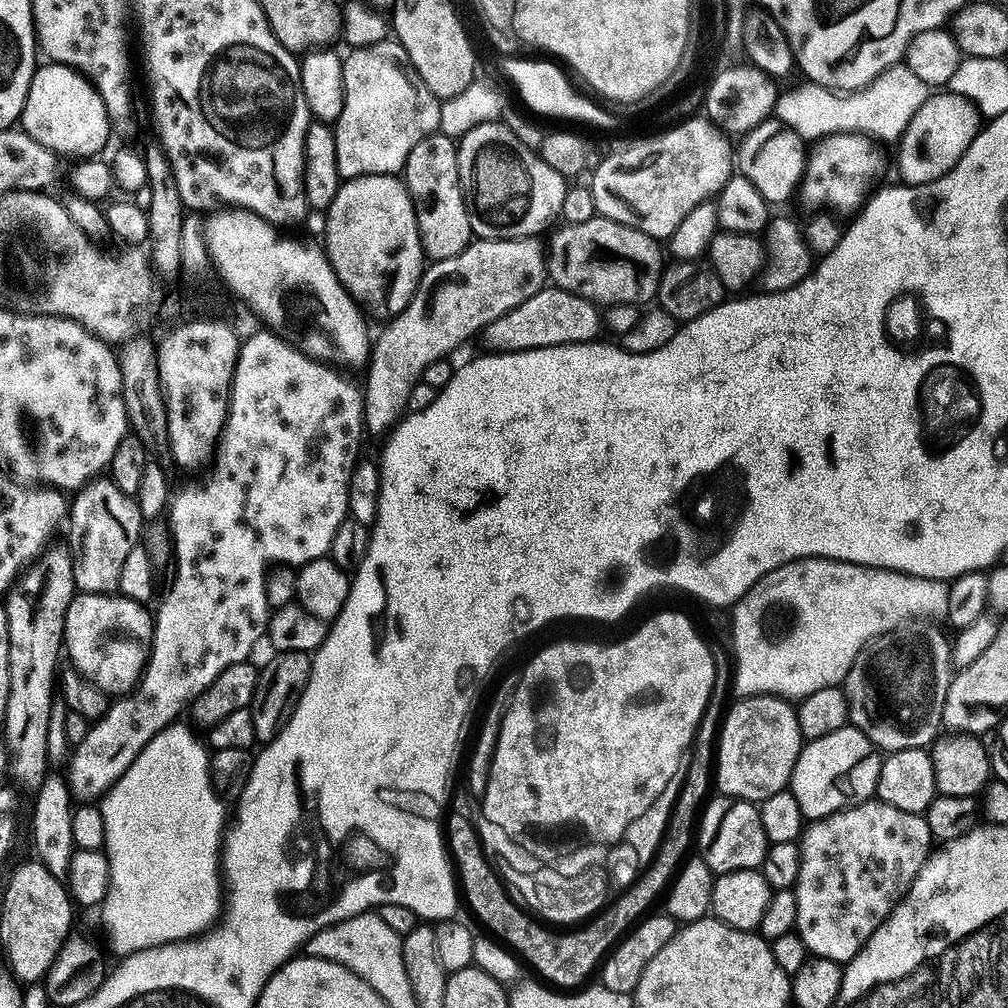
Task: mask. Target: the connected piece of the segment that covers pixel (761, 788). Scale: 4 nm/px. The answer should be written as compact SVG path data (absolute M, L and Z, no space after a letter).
M761 694L745 696L727 709L718 733L714 784L728 798L759 802L772 792L783 791L798 762L802 737L795 707L785 697Z

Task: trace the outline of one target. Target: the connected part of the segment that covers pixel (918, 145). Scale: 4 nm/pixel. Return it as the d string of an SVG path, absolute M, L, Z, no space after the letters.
M951 90L933 92L936 93L929 100L921 99L915 105L916 113L900 133L900 153L896 160L900 163L899 179L907 185L929 184L939 176L945 176L959 162L958 154L963 154L968 148L982 124L980 113L968 97L959 96Z

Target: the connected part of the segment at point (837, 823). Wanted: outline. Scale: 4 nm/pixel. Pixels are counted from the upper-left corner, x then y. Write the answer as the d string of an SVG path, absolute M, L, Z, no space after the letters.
M869 798L845 806L835 812L830 812L826 816L813 819L811 823L803 829L802 839L798 844L800 850L800 873L794 885L796 901L798 902L798 914L796 915L795 931L800 933L804 947L812 954L827 954L840 962L847 962L856 957L857 952L864 947L864 944L882 926L882 922L896 909L897 904L904 898L904 893L912 885L912 880L920 873L920 868L928 859L934 848L934 837L927 819L919 812L907 812L899 809L898 806L888 804L881 798Z

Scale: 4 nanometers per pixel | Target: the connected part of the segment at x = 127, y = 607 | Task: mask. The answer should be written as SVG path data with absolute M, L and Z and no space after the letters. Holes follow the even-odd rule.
M90 593L72 596L67 616L67 635L82 638L82 643L93 650L102 650L106 658L116 664L130 664L143 669L152 653L154 616L143 603L123 594ZM116 595L116 596L112 596Z

